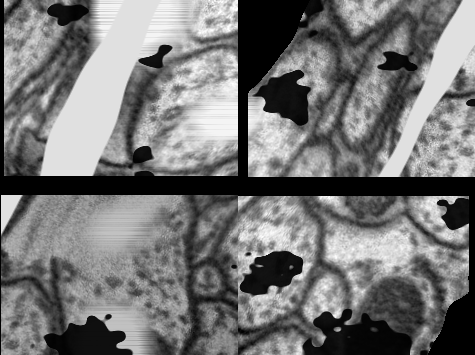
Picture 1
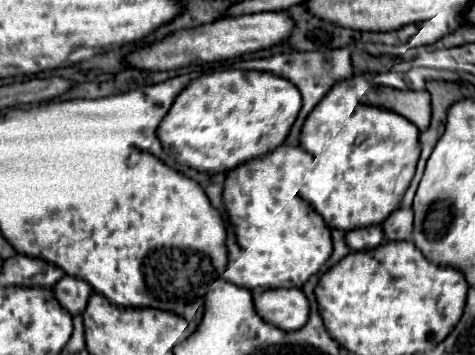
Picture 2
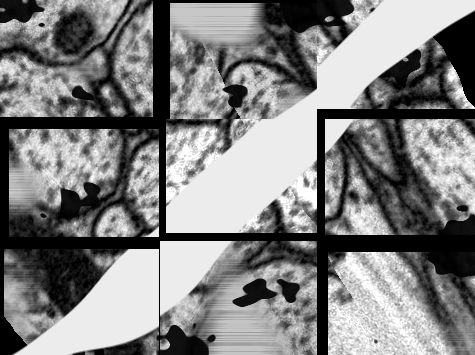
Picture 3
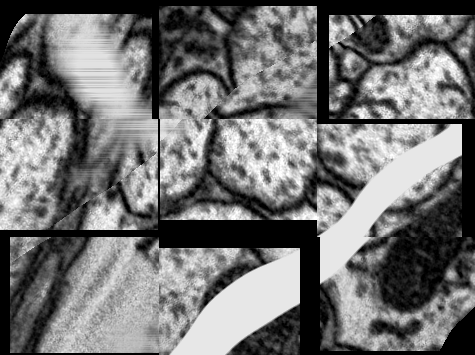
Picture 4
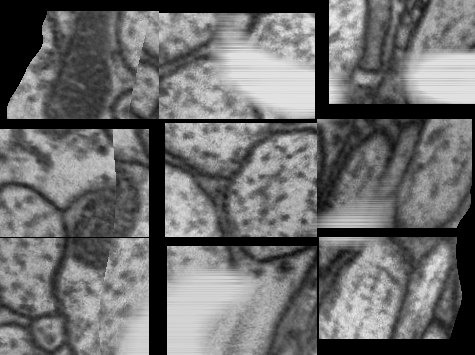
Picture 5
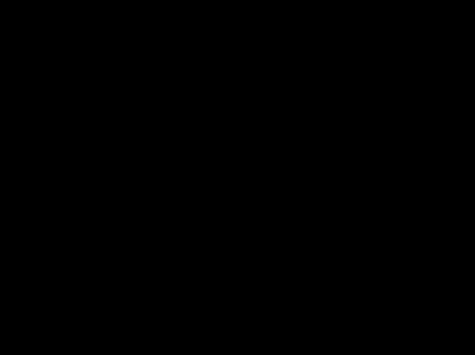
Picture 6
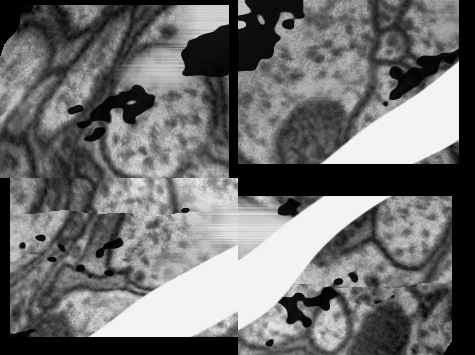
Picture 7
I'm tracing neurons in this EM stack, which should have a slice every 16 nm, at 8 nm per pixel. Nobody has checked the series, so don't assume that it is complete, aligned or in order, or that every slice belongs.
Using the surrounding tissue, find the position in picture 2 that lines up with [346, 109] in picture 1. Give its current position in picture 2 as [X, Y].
[256, 17]

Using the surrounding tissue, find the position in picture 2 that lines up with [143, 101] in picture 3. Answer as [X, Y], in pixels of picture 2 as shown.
[345, 212]

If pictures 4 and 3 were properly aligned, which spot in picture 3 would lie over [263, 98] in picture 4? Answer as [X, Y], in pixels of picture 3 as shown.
[184, 116]

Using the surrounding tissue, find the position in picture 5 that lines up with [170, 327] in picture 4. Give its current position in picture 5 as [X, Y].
[128, 268]

